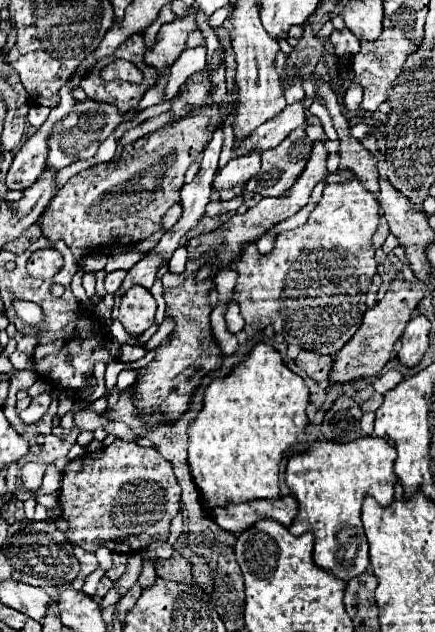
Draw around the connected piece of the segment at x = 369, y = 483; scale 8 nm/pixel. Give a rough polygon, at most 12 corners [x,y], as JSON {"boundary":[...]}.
{"boundary":[[385,438],[317,440],[287,462],[315,564],[345,582],[369,568],[361,504],[391,504]]}

